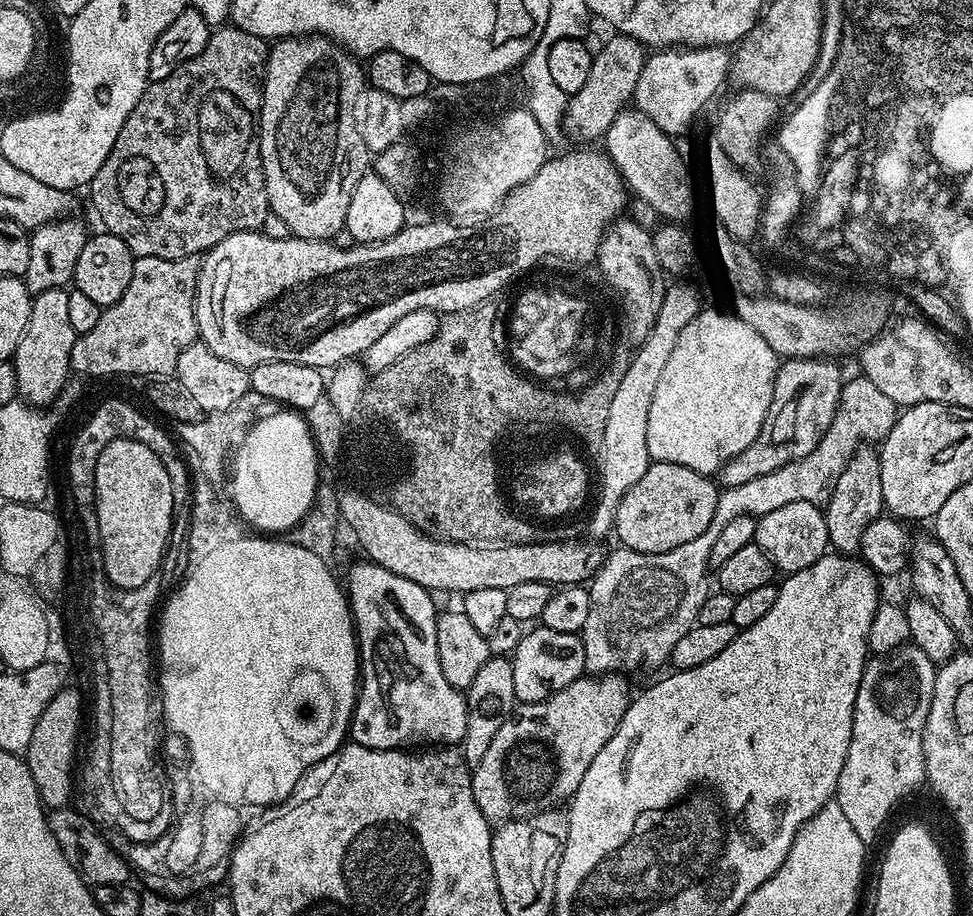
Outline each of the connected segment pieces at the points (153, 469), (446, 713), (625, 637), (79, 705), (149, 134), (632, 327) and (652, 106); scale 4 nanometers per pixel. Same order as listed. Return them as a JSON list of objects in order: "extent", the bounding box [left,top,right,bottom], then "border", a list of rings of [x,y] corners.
[{"extent":[95,440,177,590],"border":[[[112,440],[106,450],[98,454],[95,486],[96,513],[104,548],[103,575],[108,584],[120,588],[116,590],[131,590],[142,586],[142,582],[157,575],[156,571],[164,560],[164,551],[168,548],[168,535],[172,532],[172,512],[177,511],[177,506],[174,490],[170,486],[170,474],[166,474],[166,466],[162,466],[158,454],[154,454],[150,446],[137,440]]]},{"extent":[346,563,468,748],"border":[[[363,563],[354,565],[348,572],[348,584],[346,580],[346,595],[355,621],[362,673],[356,709],[352,711],[351,739],[367,748],[459,745],[468,725],[468,702],[461,689],[446,682],[442,662],[438,662],[438,610],[432,601],[432,592],[382,566]]]},{"extent":[582,374,898,674],"border":[[[856,374],[856,377],[845,379],[844,389],[840,395],[840,405],[836,411],[834,422],[826,430],[823,438],[814,446],[814,450],[810,454],[806,454],[806,458],[790,462],[786,466],[782,466],[778,470],[774,470],[770,474],[762,474],[762,478],[754,478],[754,482],[745,482],[742,486],[734,486],[733,488],[725,488],[720,492],[718,498],[718,506],[714,506],[714,518],[710,518],[710,526],[706,526],[706,530],[702,530],[702,534],[698,534],[698,538],[693,538],[691,542],[685,542],[682,546],[674,546],[674,550],[666,550],[662,554],[642,554],[635,552],[623,546],[617,547],[617,552],[609,551],[604,558],[604,564],[598,569],[596,575],[592,577],[590,583],[587,585],[588,597],[590,598],[590,615],[586,618],[586,626],[582,633],[584,642],[584,653],[586,654],[585,669],[592,674],[629,674],[628,672],[636,672],[639,668],[660,668],[663,664],[667,665],[672,659],[672,651],[674,646],[678,646],[678,641],[682,639],[682,634],[686,634],[696,624],[698,618],[698,610],[702,610],[702,602],[706,602],[710,585],[708,585],[708,572],[710,558],[710,550],[714,546],[714,542],[718,542],[718,534],[722,534],[722,530],[726,530],[726,525],[734,522],[734,518],[742,518],[743,516],[762,517],[770,514],[770,510],[779,510],[782,506],[786,506],[790,502],[810,502],[817,506],[827,505],[828,499],[832,496],[834,486],[838,482],[838,478],[846,466],[850,462],[850,458],[856,453],[857,448],[861,447],[865,442],[872,442],[868,440],[876,440],[875,442],[882,442],[890,434],[890,430],[894,426],[898,415],[898,407],[894,401],[882,394],[878,387],[867,379],[863,374]]]},{"extent":[26,686,85,809],"border":[[[65,686],[42,710],[38,726],[30,738],[26,763],[34,778],[34,786],[45,809],[69,807],[72,796],[72,763],[76,760],[76,739],[80,736],[80,715],[85,715],[85,699],[79,687]]]},{"extent":[92,26,270,260],"border":[[[220,26],[209,35],[202,54],[194,54],[182,66],[178,66],[166,78],[152,80],[148,88],[138,98],[138,106],[130,110],[130,118],[122,126],[106,162],[102,162],[102,170],[98,170],[92,179],[92,204],[100,215],[100,220],[105,229],[113,232],[126,246],[131,249],[133,257],[145,256],[146,258],[166,258],[177,260],[187,256],[199,257],[213,248],[222,238],[235,232],[254,232],[260,230],[270,211],[266,182],[264,181],[264,167],[260,157],[260,137],[258,135],[258,113],[260,111],[260,98],[262,95],[262,77],[264,63],[268,61],[269,41],[258,38],[254,34],[246,34],[246,30],[235,26]]]},{"extent":[598,219,662,345],"border":[[[617,219],[609,227],[604,239],[600,241],[598,264],[606,277],[607,287],[609,289],[612,287],[620,295],[620,304],[624,307],[622,317],[625,320],[624,329],[628,335],[628,342],[640,345],[654,326],[662,296],[654,289],[645,266],[645,253],[650,250],[648,244],[651,237],[648,232],[644,233],[642,225],[624,219]]]},{"extent":[632,46,730,134],"border":[[[673,46],[656,50],[645,59],[641,76],[632,92],[635,111],[640,112],[654,126],[658,126],[665,134],[680,132],[696,114],[703,110],[712,100],[712,95],[719,90],[730,76],[730,52],[724,46]]]}]

